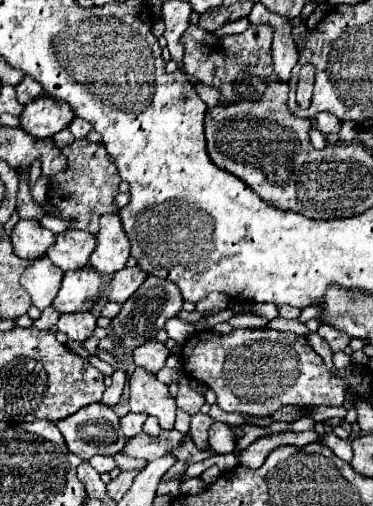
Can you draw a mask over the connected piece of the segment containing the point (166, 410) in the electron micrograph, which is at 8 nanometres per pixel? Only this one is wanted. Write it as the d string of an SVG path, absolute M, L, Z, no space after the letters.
M137 368L131 376L131 396L129 408L131 412L143 412L155 416L159 426L165 430L173 428L175 422L175 400L169 394L169 386L161 384L153 374L147 370Z

